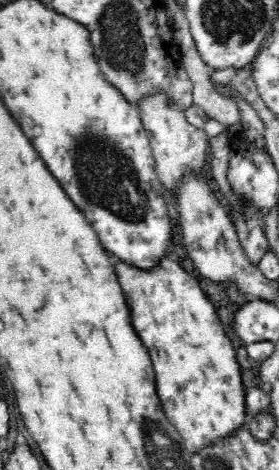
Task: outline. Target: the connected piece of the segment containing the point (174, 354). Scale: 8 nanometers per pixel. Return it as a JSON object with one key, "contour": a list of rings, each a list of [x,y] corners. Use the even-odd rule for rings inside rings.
{"contour":[[[162,256],[161,262],[148,271],[120,262],[116,274],[132,312],[132,324],[152,356],[156,390],[165,415],[182,436],[186,450],[196,454],[200,448],[240,430],[247,419],[240,364],[198,280],[168,256]]]}

